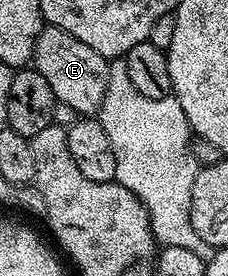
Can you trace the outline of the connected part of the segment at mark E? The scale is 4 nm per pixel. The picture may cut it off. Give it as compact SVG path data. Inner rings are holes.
M46 24L35 39L31 65L39 71L39 75L43 75L43 79L47 79L54 98L60 104L62 101L67 108L74 109L77 115L93 115L100 110L103 95L107 91L109 61L91 51L87 43L79 43L75 35L67 35L67 31Z

